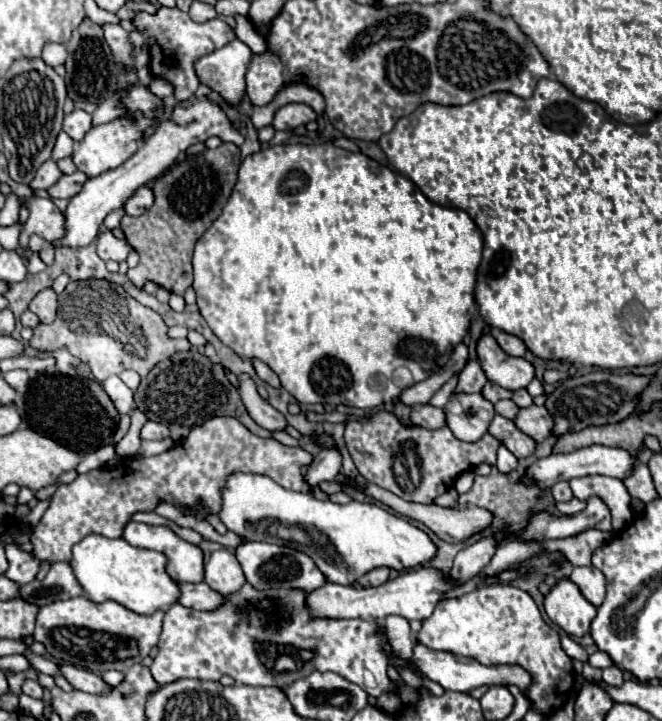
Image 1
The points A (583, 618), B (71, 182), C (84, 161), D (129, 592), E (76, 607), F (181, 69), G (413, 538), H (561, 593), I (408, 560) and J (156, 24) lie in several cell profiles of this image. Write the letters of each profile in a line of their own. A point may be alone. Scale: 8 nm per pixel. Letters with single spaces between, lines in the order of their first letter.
A H
B
C
D
E
F J
G I

